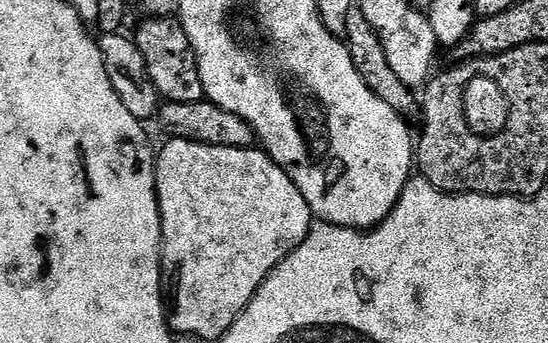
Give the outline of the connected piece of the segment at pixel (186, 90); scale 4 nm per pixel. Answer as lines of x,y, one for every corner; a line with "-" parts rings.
174,17
147,18
144,23
144,26
133,34
133,41
139,47
147,65
147,74
160,99
181,104
204,101
205,95
199,79
199,69
195,63
195,53
182,25

